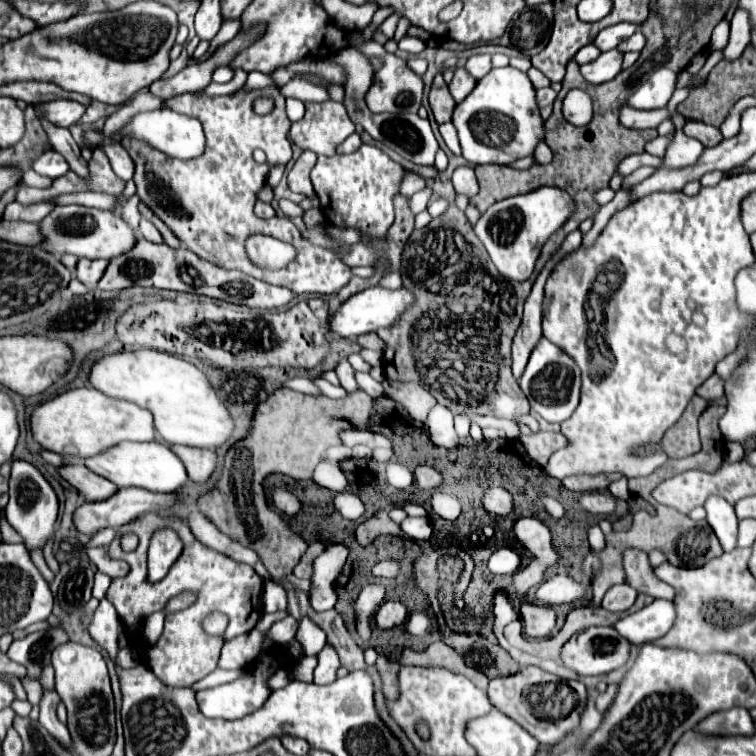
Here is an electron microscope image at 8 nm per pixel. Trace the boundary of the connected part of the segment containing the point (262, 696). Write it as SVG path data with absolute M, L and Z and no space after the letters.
M261 654L257 660L257 668L249 668L249 674L241 680L229 682L229 684L221 684L209 690L199 690L197 692L197 704L199 710L207 716L207 718L223 718L223 720L239 720L255 710L261 708L261 704L267 700L267 696L271 694L271 690L267 688L265 680L277 670L281 668L281 658L277 656L269 656L269 654Z

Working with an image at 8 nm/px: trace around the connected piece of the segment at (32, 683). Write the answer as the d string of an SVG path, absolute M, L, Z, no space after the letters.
M24 677L21 679L22 685L25 686L27 699L32 705L40 703L42 698L43 688L39 680Z

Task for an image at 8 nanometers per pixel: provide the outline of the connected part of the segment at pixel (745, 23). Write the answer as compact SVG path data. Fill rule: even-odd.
M735 10L733 18L731 18L731 36L727 46L721 50L723 52L723 60L737 60L743 50L749 46L751 40L751 32L749 32L749 16L741 10Z

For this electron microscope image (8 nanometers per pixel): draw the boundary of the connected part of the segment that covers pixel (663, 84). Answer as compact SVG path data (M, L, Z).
M662 66L643 77L625 104L635 110L665 108L673 90L675 90L675 74Z

